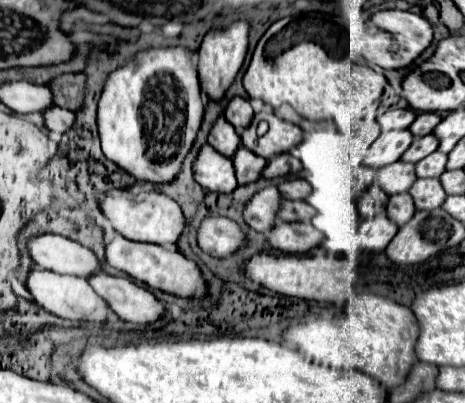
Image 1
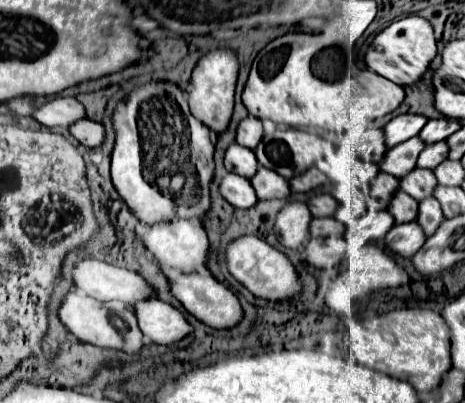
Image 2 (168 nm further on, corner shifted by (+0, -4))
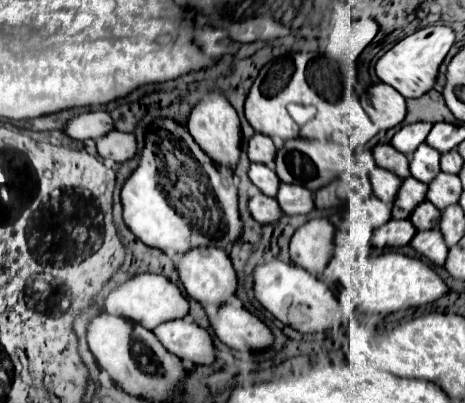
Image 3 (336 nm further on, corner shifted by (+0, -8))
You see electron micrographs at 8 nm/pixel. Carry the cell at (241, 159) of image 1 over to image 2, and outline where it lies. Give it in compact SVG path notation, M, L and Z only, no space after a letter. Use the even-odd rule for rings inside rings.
M264 166L258 168L256 176L250 182L256 188L256 194L260 200L272 200L272 198L286 200L292 194L290 182L286 178L282 178L280 174L264 168Z

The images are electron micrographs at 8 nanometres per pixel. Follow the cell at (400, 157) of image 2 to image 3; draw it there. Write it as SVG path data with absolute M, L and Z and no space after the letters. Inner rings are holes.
M420 144L420 148L416 148L416 152L410 156L410 174L420 182L430 182L440 172L438 158L440 152L428 144Z

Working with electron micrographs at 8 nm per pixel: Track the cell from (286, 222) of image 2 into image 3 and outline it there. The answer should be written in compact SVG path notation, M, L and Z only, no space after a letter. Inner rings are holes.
M312 218L302 224L290 240L290 260L310 272L326 268L334 256L334 226L326 218Z

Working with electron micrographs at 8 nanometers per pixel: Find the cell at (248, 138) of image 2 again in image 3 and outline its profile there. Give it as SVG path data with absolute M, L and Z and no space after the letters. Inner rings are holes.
M256 132L256 134L250 138L246 152L248 152L250 162L260 162L260 164L266 164L266 166L274 166L276 148L274 148L272 138Z

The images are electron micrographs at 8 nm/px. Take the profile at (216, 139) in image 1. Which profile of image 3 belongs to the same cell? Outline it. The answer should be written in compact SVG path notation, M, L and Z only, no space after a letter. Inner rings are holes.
M252 162L250 168L248 168L248 178L254 186L258 186L258 190L266 196L276 196L276 190L278 190L278 176L272 168L264 166L264 164L256 164Z

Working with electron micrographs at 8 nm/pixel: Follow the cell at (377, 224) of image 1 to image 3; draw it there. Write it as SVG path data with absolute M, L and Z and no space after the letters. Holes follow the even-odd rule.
M428 230L428 232L416 232L416 236L410 240L410 246L424 256L428 262L442 266L446 260L448 246L442 240L440 230Z

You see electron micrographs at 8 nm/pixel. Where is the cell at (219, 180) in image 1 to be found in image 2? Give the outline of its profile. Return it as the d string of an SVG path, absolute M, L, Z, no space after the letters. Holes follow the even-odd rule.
M228 172L220 184L220 192L222 196L234 206L234 208L252 208L258 202L256 190L252 188L252 184L248 182L248 178L236 176L232 172Z

